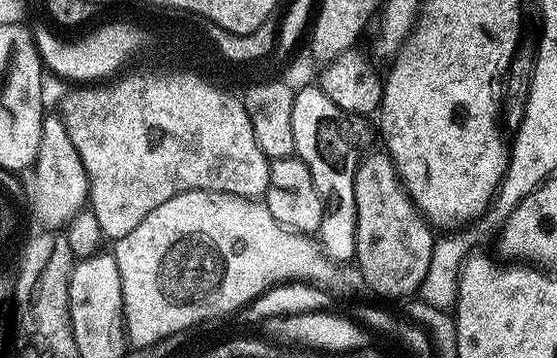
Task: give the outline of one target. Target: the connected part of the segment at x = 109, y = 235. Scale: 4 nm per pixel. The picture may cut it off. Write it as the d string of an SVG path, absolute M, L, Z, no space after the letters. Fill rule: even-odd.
M142 74L123 80L112 78L101 81L99 84L80 84L74 89L77 90L70 91L61 100L58 117L63 122L74 148L78 148L78 156L82 156L82 164L88 173L90 213L98 220L98 228L102 228L105 239L119 240L122 236L134 232L134 228L138 228L138 224L142 224L142 220L146 220L146 216L150 216L150 212L154 212L158 204L166 204L166 200L187 190L213 190L255 199L259 199L268 191L270 159L262 152L262 148L258 148L258 140L254 140L254 128L250 124L250 116L246 112L243 101L235 93L225 97L224 94L212 90L212 85L205 85L196 81L196 78L184 74Z

